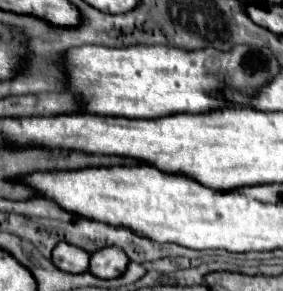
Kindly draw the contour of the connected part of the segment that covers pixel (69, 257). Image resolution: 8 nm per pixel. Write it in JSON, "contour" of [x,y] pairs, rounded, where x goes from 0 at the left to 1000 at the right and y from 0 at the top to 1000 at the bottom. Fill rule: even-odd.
{"contour":[[[212,832],[191,866],[184,866],[184,900],[226,928],[226,935],[254,935],[254,942],[290,942],[311,928],[318,914],[318,873],[261,838],[240,832]]]}

